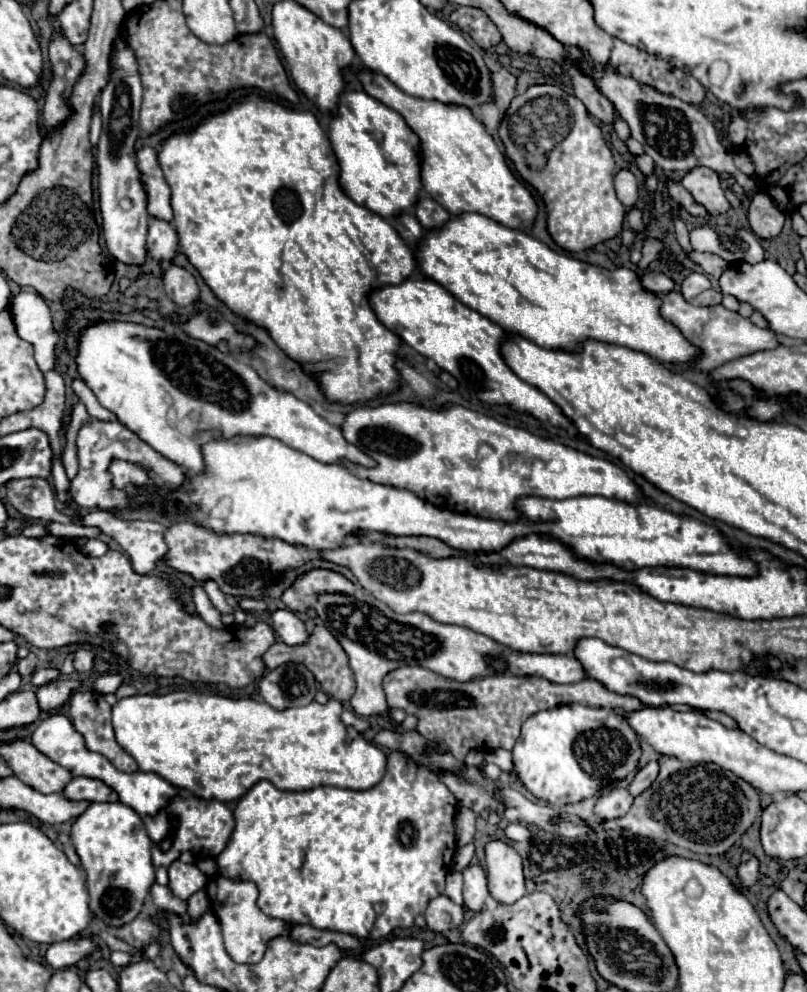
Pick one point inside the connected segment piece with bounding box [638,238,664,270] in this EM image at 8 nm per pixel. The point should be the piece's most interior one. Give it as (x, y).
(652, 248)

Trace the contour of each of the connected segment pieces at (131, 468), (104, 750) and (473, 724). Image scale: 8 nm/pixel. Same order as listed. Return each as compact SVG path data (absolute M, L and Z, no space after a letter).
M114 460L110 466L110 472L114 476L114 486L124 488L126 484L136 484L136 486L150 486L150 478L148 472L142 470L136 464L124 462L124 460Z
M78 690L70 698L70 720L76 726L76 730L86 738L86 746L94 752L104 754L118 770L122 772L136 772L138 764L136 760L116 742L114 738L114 728L112 728L112 718L110 718L110 704L104 700L102 694L94 690Z
M402 666L384 676L384 694L388 708L402 708L408 714L418 716L418 732L428 740L440 740L458 760L470 750L512 750L520 736L520 726L536 712L554 708L558 704L586 704L602 706L618 712L632 712L644 708L644 704L632 696L620 696L604 690L594 680L582 680L574 684L554 684L536 676L514 674L490 674L476 676L468 682L456 682L434 674L422 666Z

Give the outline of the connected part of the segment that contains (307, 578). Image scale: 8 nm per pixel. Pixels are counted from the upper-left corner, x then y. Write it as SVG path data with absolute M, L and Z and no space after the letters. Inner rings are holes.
M312 568L290 584L282 592L282 602L286 608L294 612L304 612L310 606L316 604L316 596L324 592L342 592L342 594L354 594L354 584L342 576L340 572L334 570L324 570L324 568Z

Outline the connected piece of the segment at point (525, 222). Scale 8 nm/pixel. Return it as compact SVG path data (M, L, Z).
M362 72L360 82L370 96L402 114L408 126L418 134L424 162L422 184L430 198L454 216L478 212L500 222L502 226L524 230L526 234L532 230L538 214L538 204L532 192L512 174L500 148L486 128L474 118L470 108L408 96L388 78L374 72Z

